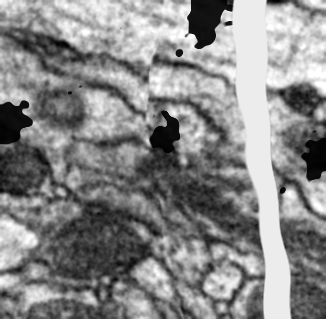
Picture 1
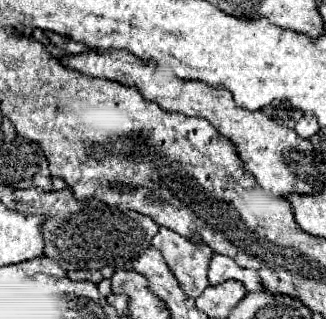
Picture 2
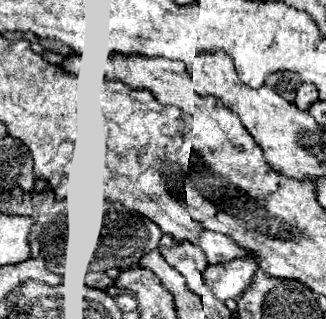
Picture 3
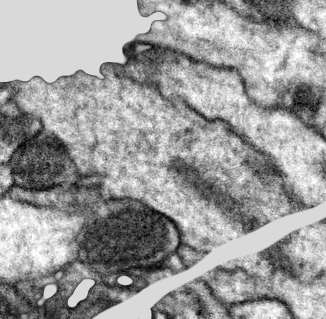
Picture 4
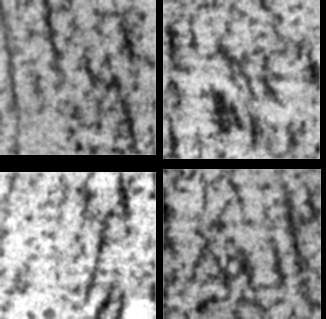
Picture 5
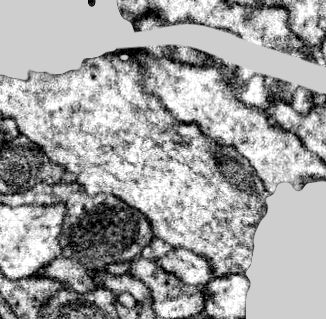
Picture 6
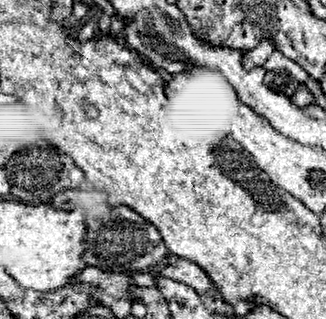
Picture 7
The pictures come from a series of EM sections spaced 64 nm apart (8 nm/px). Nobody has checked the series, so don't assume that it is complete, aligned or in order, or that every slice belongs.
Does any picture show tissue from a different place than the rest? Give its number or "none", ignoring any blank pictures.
5

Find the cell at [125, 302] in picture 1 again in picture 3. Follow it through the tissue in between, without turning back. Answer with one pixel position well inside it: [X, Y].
[158, 311]

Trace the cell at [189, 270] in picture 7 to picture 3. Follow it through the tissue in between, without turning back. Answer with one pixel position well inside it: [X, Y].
[219, 250]

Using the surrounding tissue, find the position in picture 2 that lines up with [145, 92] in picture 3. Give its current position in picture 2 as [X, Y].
[135, 90]

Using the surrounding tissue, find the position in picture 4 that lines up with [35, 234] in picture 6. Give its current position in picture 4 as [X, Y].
[61, 237]

